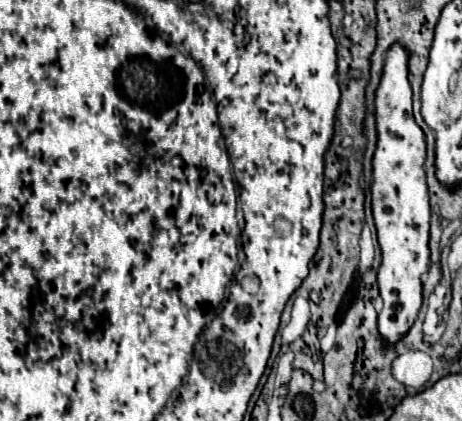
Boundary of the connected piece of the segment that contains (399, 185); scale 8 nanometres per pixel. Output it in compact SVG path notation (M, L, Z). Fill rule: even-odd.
M394 43L386 51L382 77L376 89L376 131L378 143L372 159L372 213L382 249L378 287L384 309L378 315L378 329L386 343L396 343L414 323L422 305L422 275L430 265L428 227L430 205L426 187L426 135L412 115L412 87L408 81L408 51Z

